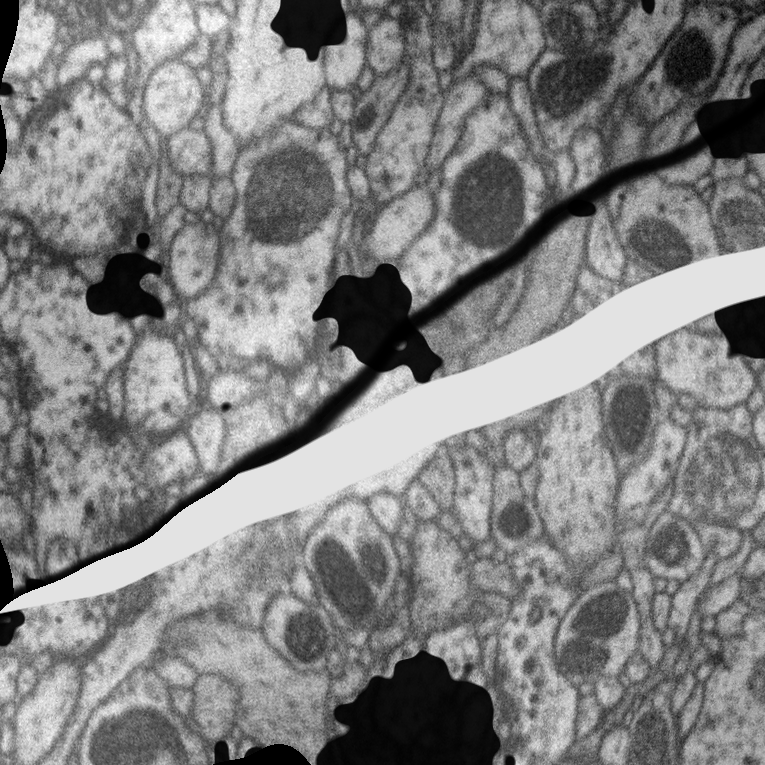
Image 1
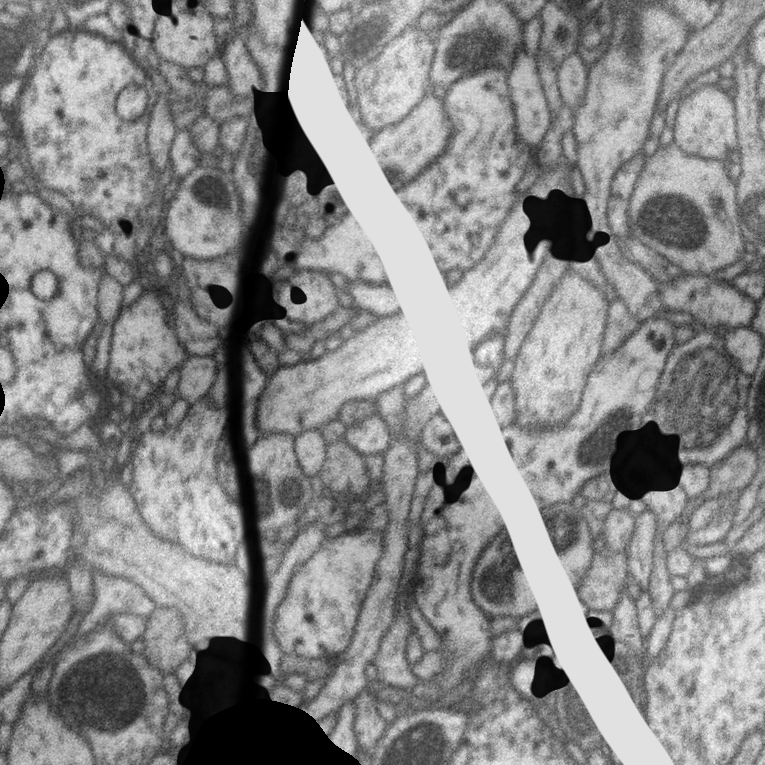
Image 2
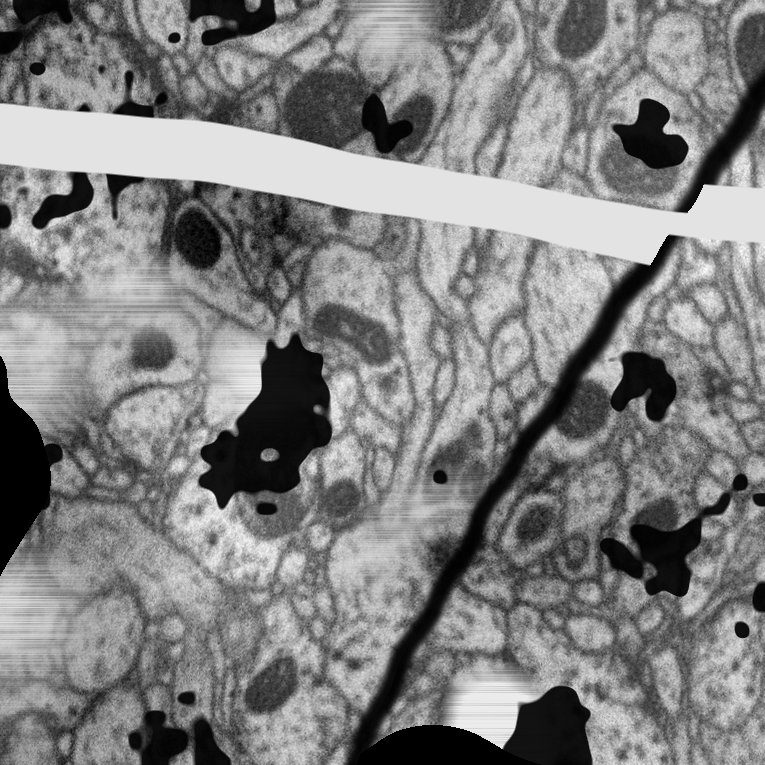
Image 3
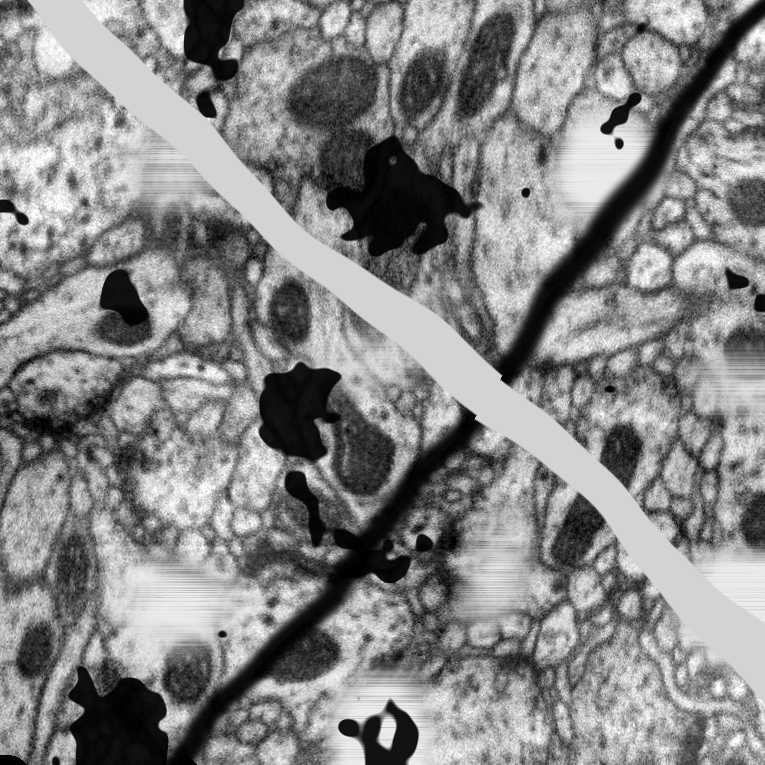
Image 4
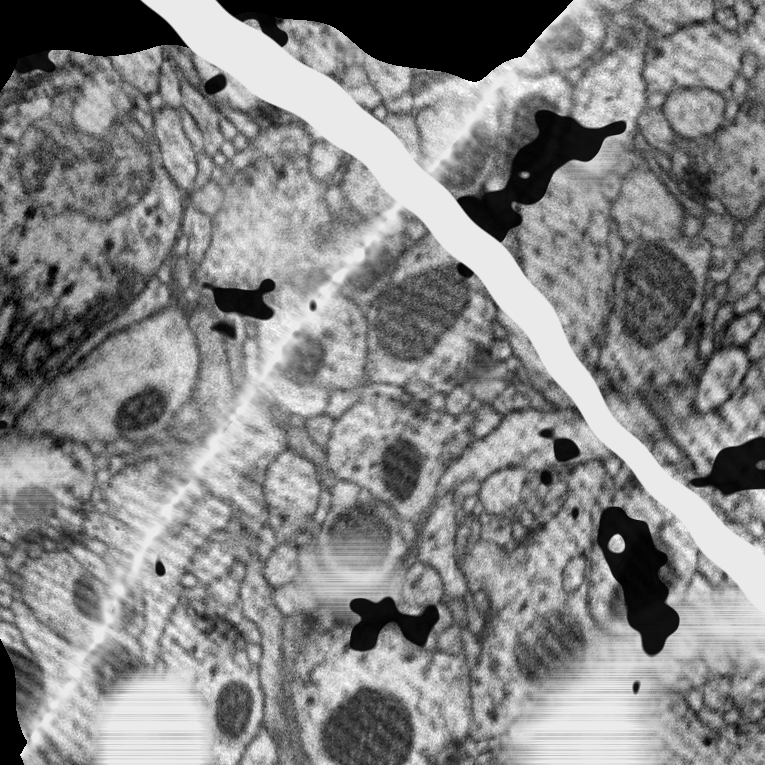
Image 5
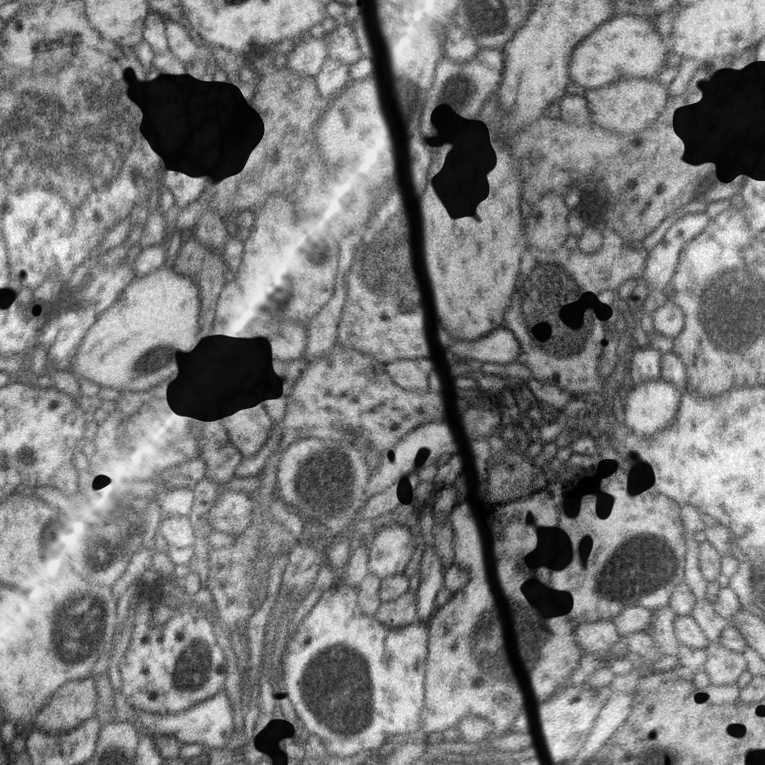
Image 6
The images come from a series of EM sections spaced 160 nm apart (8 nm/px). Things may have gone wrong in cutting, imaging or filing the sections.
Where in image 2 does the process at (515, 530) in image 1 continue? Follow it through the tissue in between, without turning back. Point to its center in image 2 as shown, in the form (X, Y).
(437, 436)

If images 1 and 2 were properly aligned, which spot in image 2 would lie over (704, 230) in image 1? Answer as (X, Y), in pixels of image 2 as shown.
(725, 217)

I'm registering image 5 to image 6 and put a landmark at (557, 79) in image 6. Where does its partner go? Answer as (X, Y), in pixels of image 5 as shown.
(637, 86)

